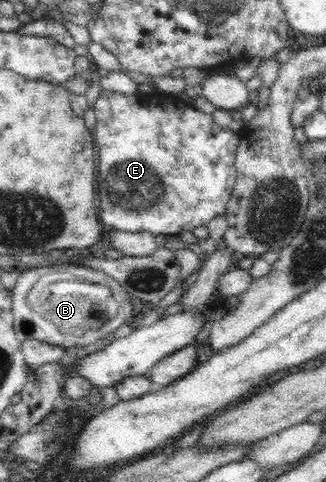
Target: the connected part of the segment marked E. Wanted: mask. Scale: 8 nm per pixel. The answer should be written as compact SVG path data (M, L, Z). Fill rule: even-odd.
M102 90L95 105L96 123L93 139L96 146L96 158L98 159L98 193L100 194L99 222L103 225L105 233L112 230L130 233L150 232L154 237L157 235L191 235L196 227L209 224L219 215L226 214L228 200L237 178L235 157L240 149L240 133L224 128L214 122L212 114L196 110L192 105L182 100L179 95L151 93L122 95L111 91Z

